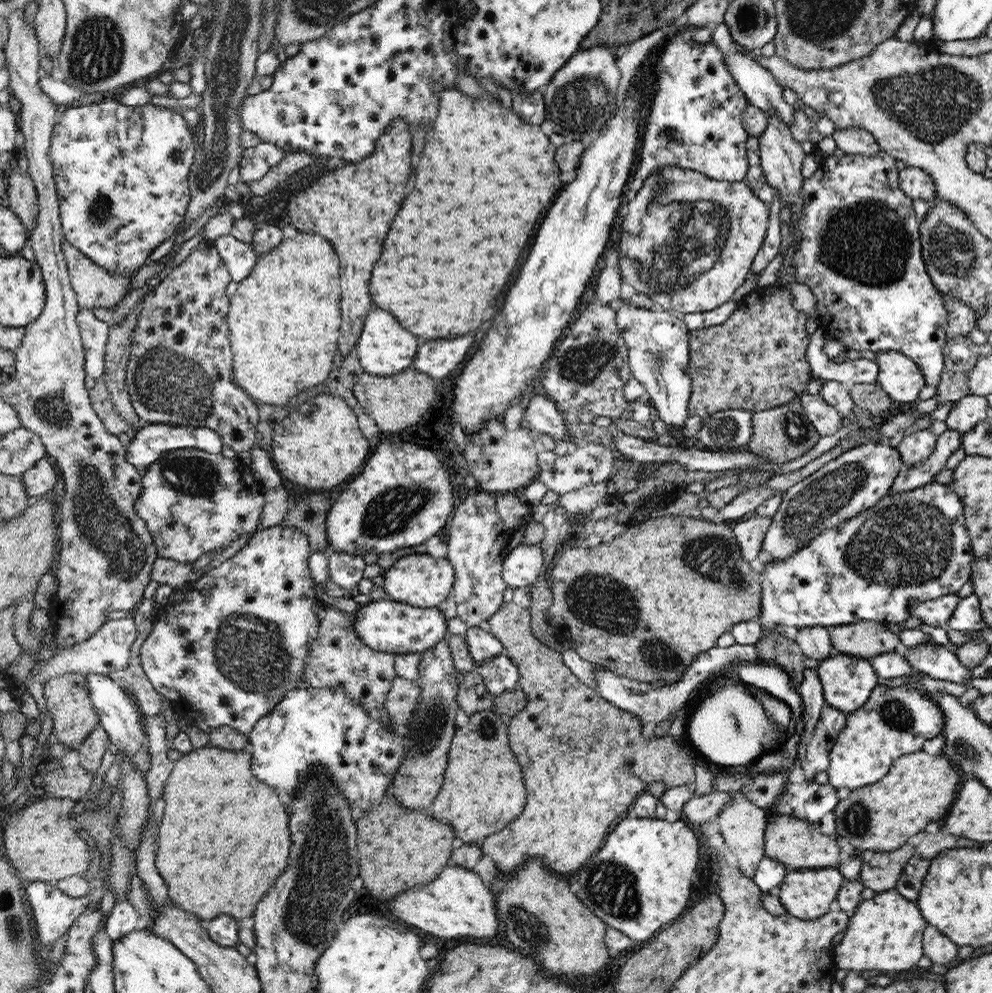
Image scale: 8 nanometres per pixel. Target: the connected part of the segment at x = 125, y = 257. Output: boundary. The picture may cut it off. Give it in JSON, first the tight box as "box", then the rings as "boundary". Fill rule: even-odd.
{"box":[52,93,199,276],"boundary":[[[120,93],[113,94],[112,96],[80,104],[78,107],[63,109],[55,128],[52,158],[59,186],[59,195],[61,196],[62,220],[66,240],[71,241],[86,256],[97,262],[100,266],[107,268],[110,272],[123,274],[123,276],[132,276],[138,270],[142,270],[142,266],[150,260],[150,256],[166,240],[170,240],[176,232],[179,232],[181,224],[187,219],[187,214],[193,201],[193,187],[190,186],[189,180],[193,173],[193,166],[197,161],[199,148],[197,147],[193,129],[190,130],[188,128],[186,118],[182,116],[178,109],[175,109],[174,105],[171,108],[157,106],[152,103],[146,103],[138,107],[128,106],[121,102],[120,95]]]}

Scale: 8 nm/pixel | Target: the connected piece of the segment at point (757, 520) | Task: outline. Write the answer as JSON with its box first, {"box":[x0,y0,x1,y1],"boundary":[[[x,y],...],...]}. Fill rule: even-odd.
{"box":[734,515,772,561],"boundary":[[[757,515],[734,525],[734,535],[738,538],[742,558],[748,561],[758,558],[764,543],[764,536],[770,526],[772,526],[771,518]]]}

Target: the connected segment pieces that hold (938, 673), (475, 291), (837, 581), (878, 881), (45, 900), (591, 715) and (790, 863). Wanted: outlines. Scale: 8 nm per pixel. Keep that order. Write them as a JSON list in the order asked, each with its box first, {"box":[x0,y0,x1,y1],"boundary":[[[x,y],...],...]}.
[{"box":[905,641,973,687],"boundary":[[[932,641],[909,647],[905,659],[923,674],[938,680],[948,680],[970,687],[973,672],[961,662],[955,652],[946,650],[942,644]]]},{"box":[370,86,562,341],"boundary":[[[456,86],[442,90],[440,109],[438,112],[438,126],[434,130],[426,132],[426,146],[418,160],[418,166],[414,168],[414,192],[406,198],[402,204],[402,214],[394,220],[394,230],[390,230],[390,238],[386,238],[386,254],[382,254],[382,262],[378,262],[378,270],[374,270],[374,282],[370,282],[370,290],[374,292],[374,302],[378,302],[378,308],[390,310],[398,322],[406,330],[414,330],[414,334],[424,340],[432,341],[436,338],[454,338],[462,336],[466,332],[476,330],[482,324],[482,316],[488,310],[488,306],[496,300],[496,296],[502,292],[502,288],[508,284],[514,268],[518,266],[518,260],[522,258],[524,248],[528,246],[528,240],[540,222],[540,216],[546,208],[550,208],[554,196],[562,190],[560,180],[560,168],[557,160],[554,160],[556,146],[544,136],[540,126],[530,126],[522,122],[516,112],[504,110],[500,101],[490,100],[489,95],[478,97],[478,99],[465,95]]]},{"box":[761,482,973,629],"boundary":[[[932,482],[908,492],[888,494],[872,509],[844,520],[838,527],[822,530],[820,536],[793,556],[768,559],[761,572],[761,628],[783,629],[787,625],[830,629],[856,621],[900,624],[910,618],[913,602],[956,594],[971,580],[973,572],[972,538],[968,538],[968,528],[964,528],[964,510],[961,496],[950,485]]]},{"box":[859,843,916,893],"boundary":[[[908,843],[890,852],[875,851],[873,858],[863,863],[859,879],[876,893],[894,889],[905,866],[915,855],[916,847]]]},{"box":[27,881,92,948],"boundary":[[[38,881],[28,884],[27,900],[31,902],[40,947],[52,948],[54,942],[71,931],[90,906],[92,897],[74,898],[56,884]]]},{"box":[481,602,695,874],"boundary":[[[503,602],[488,621],[489,633],[498,638],[512,661],[517,663],[521,671],[519,687],[527,696],[524,710],[508,719],[507,726],[510,726],[510,746],[514,746],[514,754],[518,754],[526,790],[530,790],[530,802],[526,804],[526,814],[522,814],[514,826],[506,826],[506,830],[486,837],[481,851],[484,856],[492,858],[501,874],[516,872],[520,866],[536,858],[541,858],[545,866],[555,873],[574,872],[600,850],[610,824],[618,820],[618,816],[626,812],[628,806],[646,792],[652,782],[656,782],[656,778],[666,778],[672,786],[695,783],[693,751],[688,748],[680,750],[670,735],[654,735],[644,740],[640,718],[614,706],[602,698],[598,690],[586,686],[559,651],[534,636],[530,607]]]},{"box":[764,815,840,870],"boundary":[[[772,815],[767,822],[764,852],[768,858],[777,859],[789,870],[838,868],[840,846],[834,837],[826,835],[819,823],[808,822],[794,815]]]}]

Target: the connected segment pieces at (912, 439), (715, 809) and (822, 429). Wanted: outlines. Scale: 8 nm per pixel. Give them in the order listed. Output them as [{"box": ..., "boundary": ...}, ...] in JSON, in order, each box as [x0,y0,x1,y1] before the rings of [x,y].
[{"box":[897,428,937,467],"boundary":[[[930,428],[905,435],[897,447],[904,466],[916,467],[916,465],[928,461],[937,448],[937,437]]]},{"box":[681,791,731,827],"boundary":[[[712,791],[707,795],[694,795],[684,803],[681,816],[698,827],[712,816],[718,816],[722,808],[731,800],[731,793]]]},{"box":[800,394,842,436],"boundary":[[[806,394],[800,398],[810,422],[821,436],[832,436],[842,427],[841,414],[819,394]]]}]

